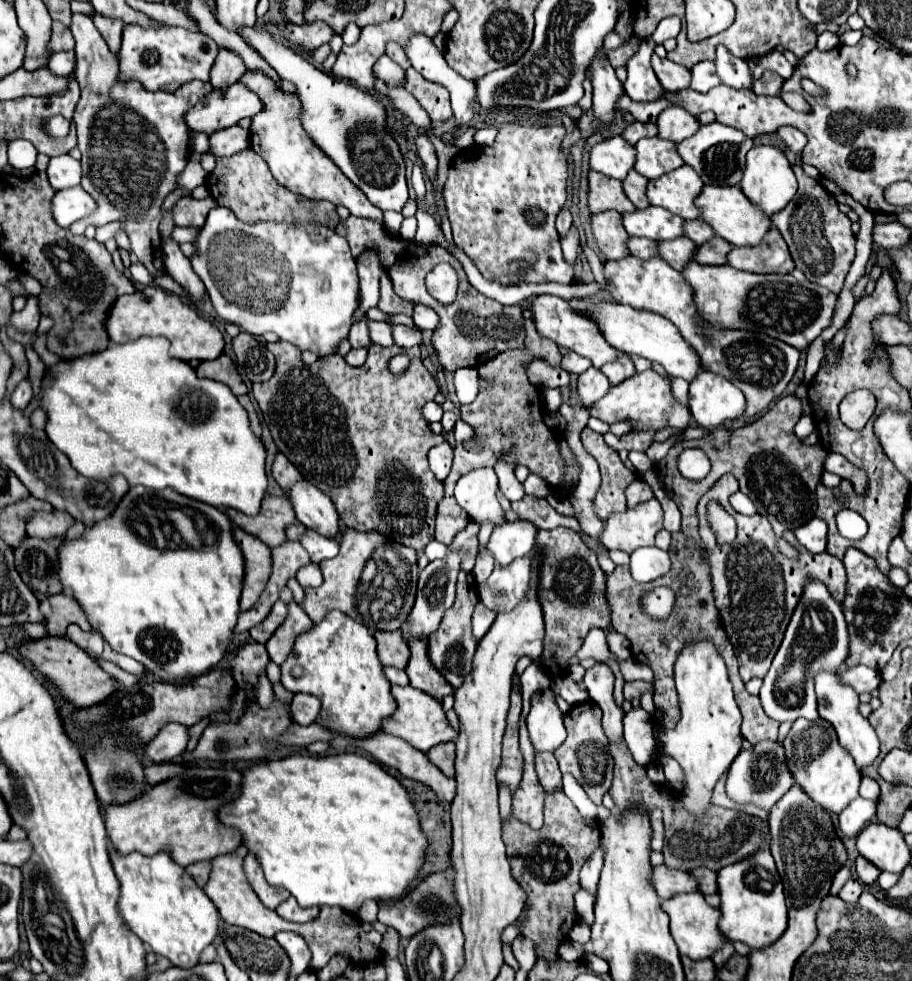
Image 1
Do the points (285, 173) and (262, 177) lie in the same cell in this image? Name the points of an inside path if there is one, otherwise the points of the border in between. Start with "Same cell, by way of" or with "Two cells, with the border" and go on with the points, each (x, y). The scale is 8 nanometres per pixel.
Two cells, with the border (251, 147), (266, 161), (272, 174), (280, 184), (286, 185), (286, 188), (289, 188), (292, 192), (305, 196), (310, 200), (323, 200), (331, 203)

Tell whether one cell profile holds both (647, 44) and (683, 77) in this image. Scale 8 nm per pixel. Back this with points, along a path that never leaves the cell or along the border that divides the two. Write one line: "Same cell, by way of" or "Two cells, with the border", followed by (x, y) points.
Two cells, with the border (654, 53), (651, 57), (651, 65), (653, 66), (656, 76), (660, 79), (660, 84), (667, 90), (667, 93)

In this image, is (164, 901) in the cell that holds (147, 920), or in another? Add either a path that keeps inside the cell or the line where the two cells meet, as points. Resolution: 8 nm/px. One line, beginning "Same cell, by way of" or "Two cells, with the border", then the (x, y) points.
Same cell, by way of (154, 910)

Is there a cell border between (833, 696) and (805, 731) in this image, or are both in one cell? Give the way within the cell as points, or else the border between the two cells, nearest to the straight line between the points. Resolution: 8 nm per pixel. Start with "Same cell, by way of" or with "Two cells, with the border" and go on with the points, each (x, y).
Two cells, with the border (819, 717), (826, 719), (836, 729), (840, 744), (848, 749), (860, 770)

